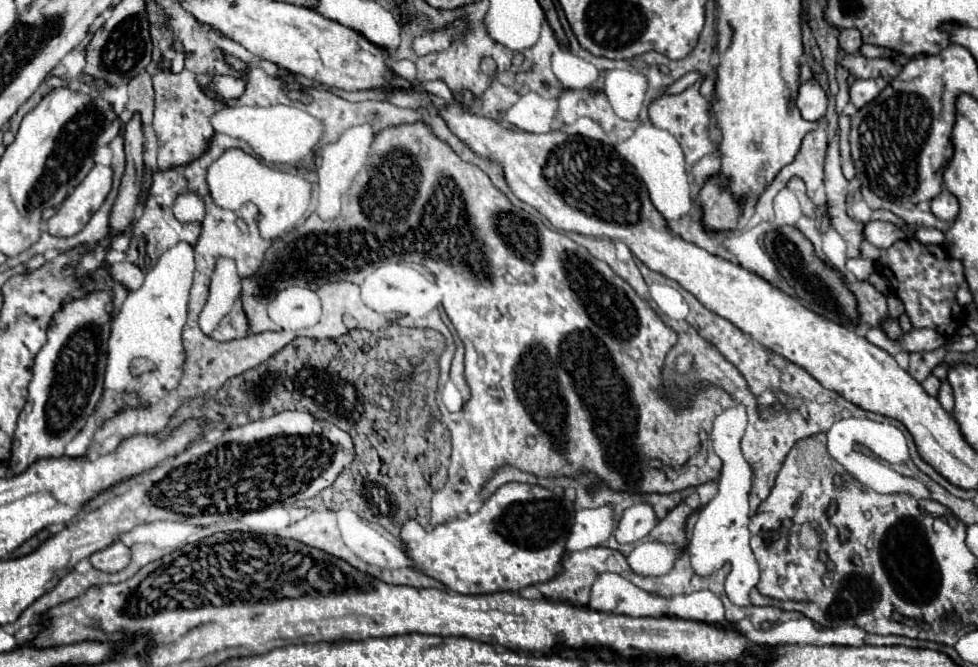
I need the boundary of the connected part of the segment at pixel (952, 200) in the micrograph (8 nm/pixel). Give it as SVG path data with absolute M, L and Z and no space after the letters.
M942 189L942 193L930 201L930 209L938 219L954 221L958 215L958 201L948 189Z

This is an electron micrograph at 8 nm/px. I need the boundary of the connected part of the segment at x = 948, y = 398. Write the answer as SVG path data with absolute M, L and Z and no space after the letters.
M942 381L942 387L940 387L940 393L938 393L938 401L940 405L952 413L952 407L954 407L954 397L952 397L952 387L948 381Z

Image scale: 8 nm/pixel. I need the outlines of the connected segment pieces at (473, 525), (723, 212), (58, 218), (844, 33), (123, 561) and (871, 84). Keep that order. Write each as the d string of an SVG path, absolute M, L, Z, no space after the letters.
M506 483L484 501L480 511L464 519L442 523L434 529L406 521L402 541L406 543L406 555L418 571L442 581L456 593L476 595L500 589L518 593L528 585L546 583L562 573L566 539L572 529L568 519L574 519L574 505L566 505L550 489Z
M718 175L712 177L710 181L704 183L704 187L700 189L696 201L698 205L702 207L702 225L706 231L734 231L736 225L738 225L738 219L740 219L740 213L742 213L742 207L740 203L724 189L724 179L720 179Z
M94 165L86 179L74 189L72 195L60 205L56 215L48 221L48 233L54 237L76 235L88 219L98 211L112 187L112 169L106 165Z
M856 27L842 29L840 31L840 47L846 53L858 53L860 47L862 47L862 35L860 35L860 31Z
M114 541L106 549L90 555L90 561L92 561L94 569L106 571L106 573L116 573L130 563L130 549L124 543Z
M856 79L850 85L850 101L860 109L870 103L888 83L884 79Z

